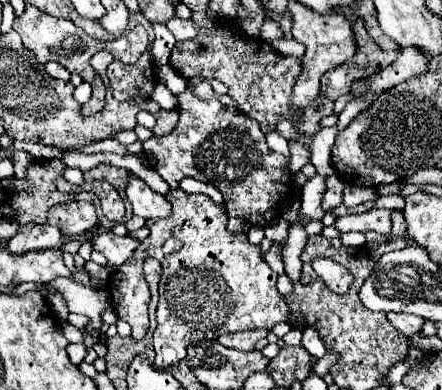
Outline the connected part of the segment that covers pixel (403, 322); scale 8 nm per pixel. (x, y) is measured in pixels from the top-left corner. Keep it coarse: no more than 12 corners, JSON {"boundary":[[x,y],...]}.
{"boundary":[[389,313],[387,319],[409,337],[421,333],[421,317]]}

